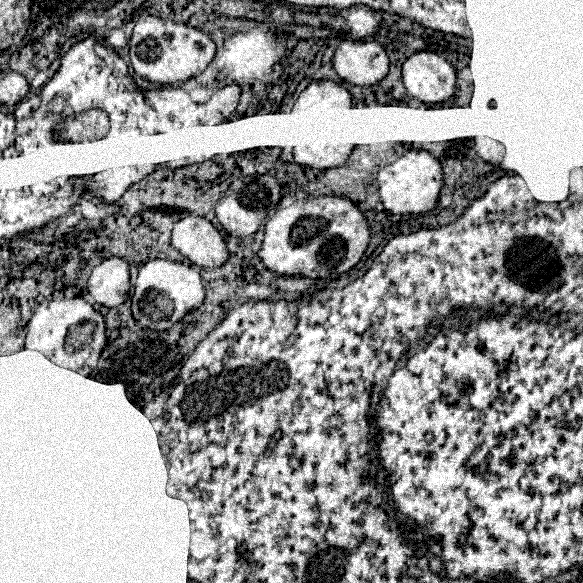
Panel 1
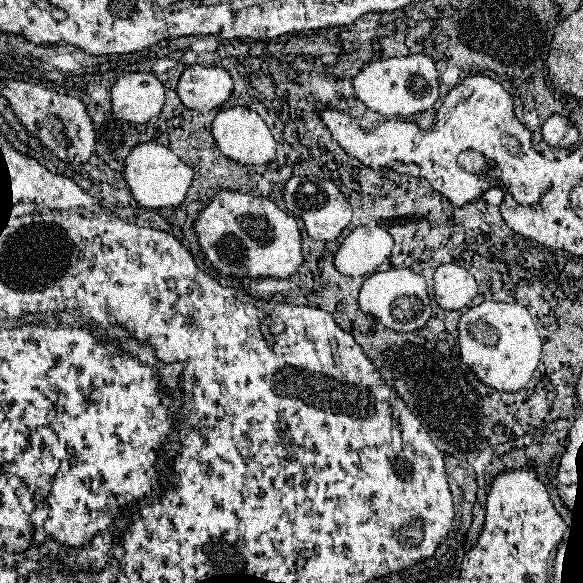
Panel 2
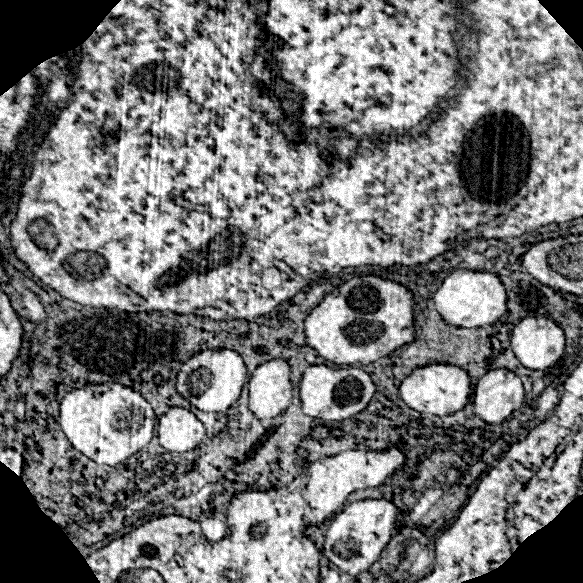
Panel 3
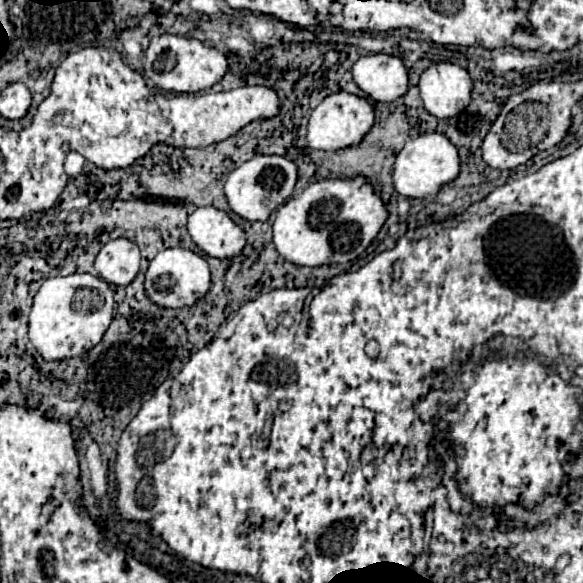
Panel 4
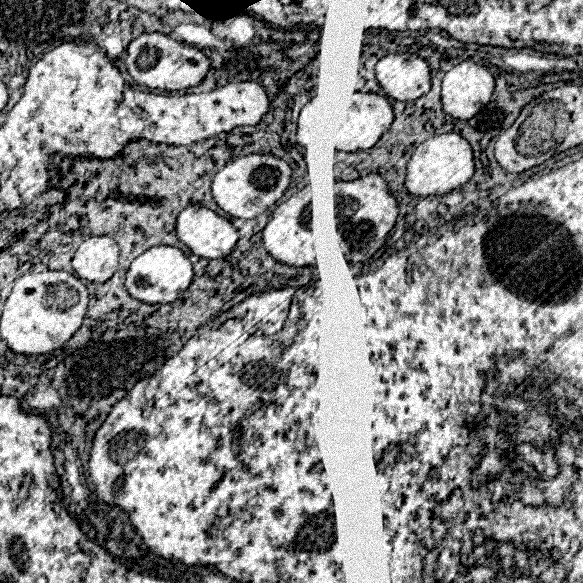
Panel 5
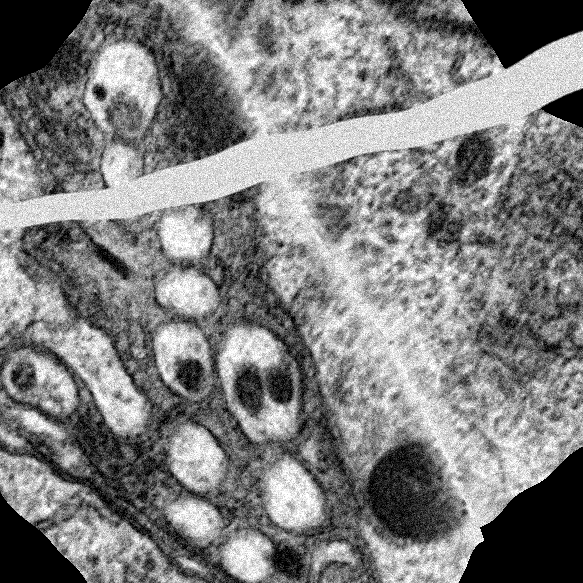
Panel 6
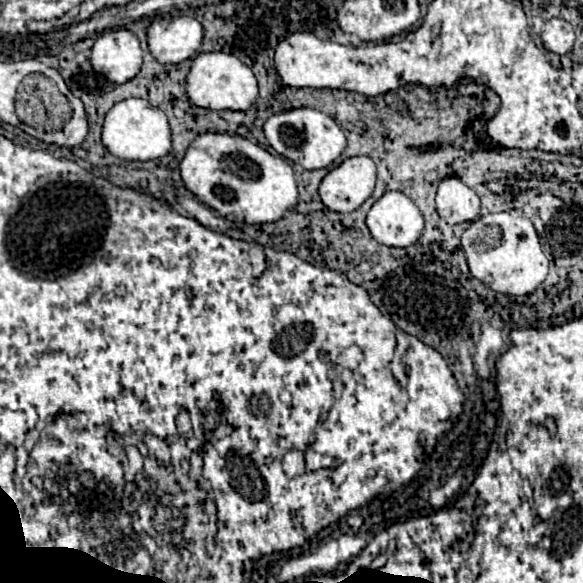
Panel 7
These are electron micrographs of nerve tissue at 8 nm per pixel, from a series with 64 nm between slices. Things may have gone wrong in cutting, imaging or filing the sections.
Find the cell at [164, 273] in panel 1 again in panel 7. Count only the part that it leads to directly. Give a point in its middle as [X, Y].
[394, 221]

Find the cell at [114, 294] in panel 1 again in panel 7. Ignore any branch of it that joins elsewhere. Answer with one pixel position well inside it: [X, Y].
[457, 203]

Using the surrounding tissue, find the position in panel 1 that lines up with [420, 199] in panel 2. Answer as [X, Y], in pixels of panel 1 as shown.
[151, 189]

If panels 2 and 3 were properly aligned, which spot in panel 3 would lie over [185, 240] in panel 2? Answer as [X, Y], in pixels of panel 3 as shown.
[401, 276]

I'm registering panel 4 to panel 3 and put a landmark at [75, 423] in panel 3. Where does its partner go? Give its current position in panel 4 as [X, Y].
[41, 338]

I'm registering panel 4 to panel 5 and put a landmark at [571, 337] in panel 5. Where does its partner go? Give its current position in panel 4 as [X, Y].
[564, 337]

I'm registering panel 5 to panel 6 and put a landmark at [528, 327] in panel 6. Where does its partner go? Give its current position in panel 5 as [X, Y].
[522, 443]

